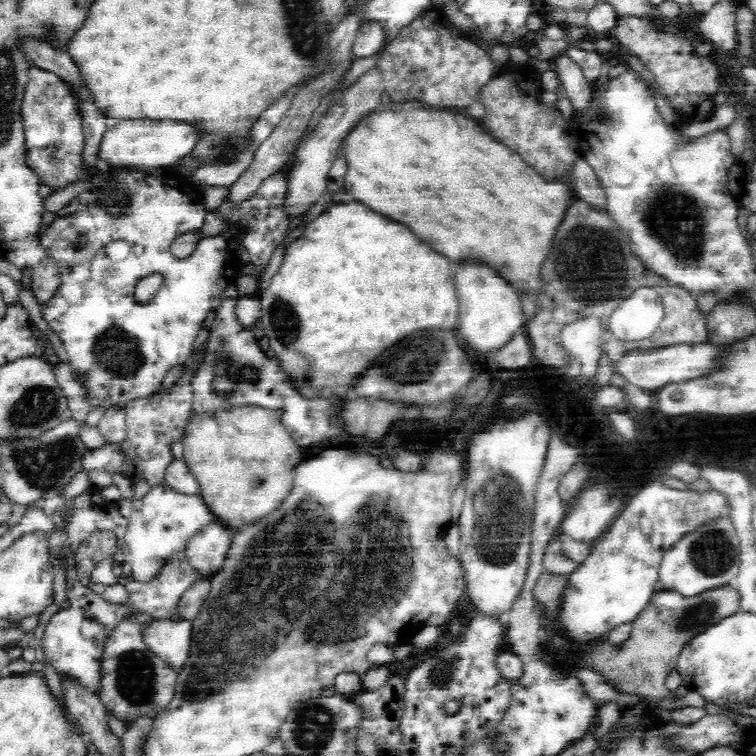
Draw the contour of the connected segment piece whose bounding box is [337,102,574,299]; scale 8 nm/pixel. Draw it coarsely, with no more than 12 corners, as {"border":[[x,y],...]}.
{"border":[[380,104],[344,190],[522,294],[574,201],[468,112]]}

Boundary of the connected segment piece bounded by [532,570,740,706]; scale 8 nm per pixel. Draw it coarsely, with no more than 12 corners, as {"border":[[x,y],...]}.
{"border":[[544,570],[540,637],[652,706],[683,648],[740,611],[726,584],[684,598],[658,590],[626,642],[576,645],[559,622],[569,575]]}

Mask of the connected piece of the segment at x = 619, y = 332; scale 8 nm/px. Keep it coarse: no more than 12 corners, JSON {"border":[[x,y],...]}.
{"border":[[640,286],[610,315],[610,334],[648,338],[663,315],[658,292]]}

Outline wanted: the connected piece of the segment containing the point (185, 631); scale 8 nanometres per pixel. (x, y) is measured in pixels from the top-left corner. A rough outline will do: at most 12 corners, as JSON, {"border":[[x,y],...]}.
{"border":[[192,621],[142,624],[148,650],[170,670],[188,660]]}

